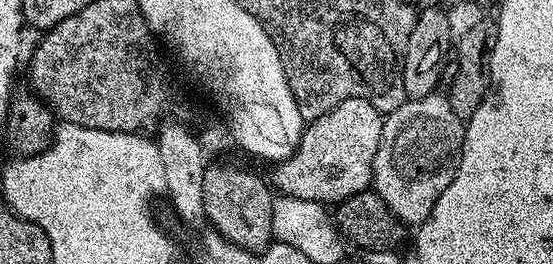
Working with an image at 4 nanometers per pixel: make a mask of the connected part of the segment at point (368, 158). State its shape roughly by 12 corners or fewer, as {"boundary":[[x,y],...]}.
{"boundary":[[343,100],[272,167],[276,193],[336,204],[373,180],[383,115]]}

